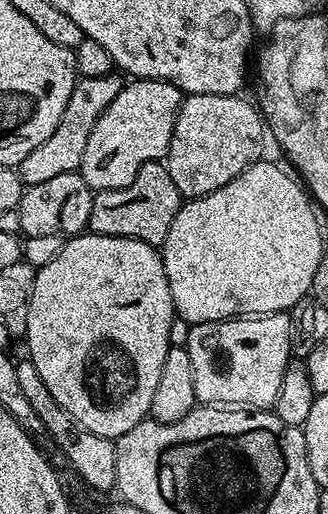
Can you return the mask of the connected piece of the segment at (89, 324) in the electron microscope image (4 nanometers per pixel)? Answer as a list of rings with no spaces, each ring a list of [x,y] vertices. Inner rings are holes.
[[[82,233],[66,238],[61,244],[55,261],[47,261],[47,265],[37,268],[34,288],[30,293],[23,339],[24,342],[29,342],[27,357],[35,365],[35,369],[39,369],[39,377],[43,377],[43,385],[47,385],[51,397],[55,397],[55,401],[59,401],[59,405],[63,405],[63,409],[67,409],[69,416],[83,429],[99,437],[107,437],[116,441],[123,433],[135,429],[135,425],[145,422],[149,415],[151,397],[155,397],[155,385],[159,385],[159,373],[163,373],[163,361],[170,348],[169,334],[173,318],[175,318],[173,298],[158,248],[138,239]]]

